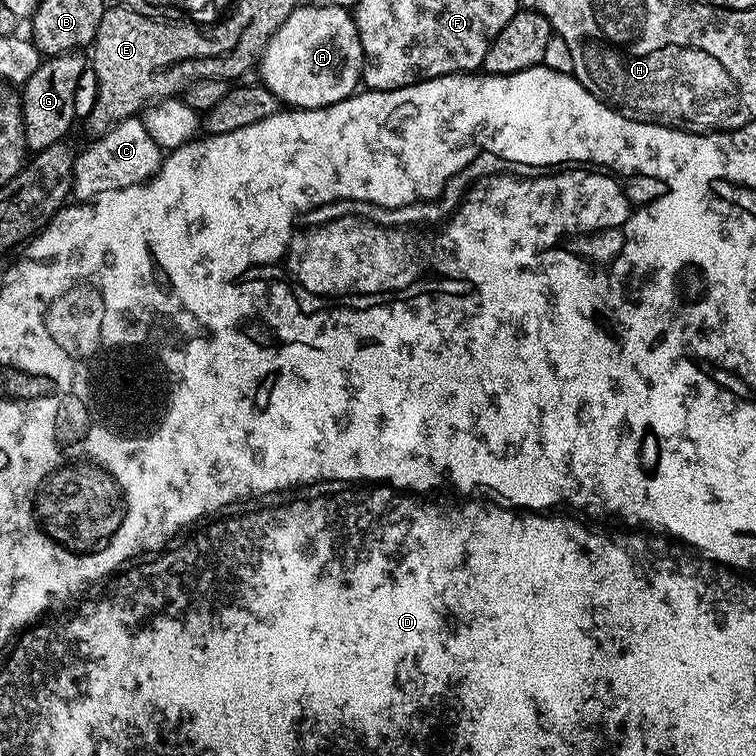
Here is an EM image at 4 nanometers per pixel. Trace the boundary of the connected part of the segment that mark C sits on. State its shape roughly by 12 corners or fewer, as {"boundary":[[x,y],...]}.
{"boundary":[[143,119],[118,122],[77,151],[72,196],[91,202],[142,184],[162,150]]}

